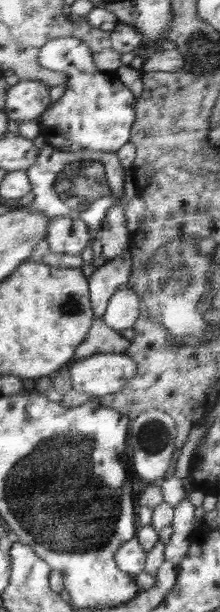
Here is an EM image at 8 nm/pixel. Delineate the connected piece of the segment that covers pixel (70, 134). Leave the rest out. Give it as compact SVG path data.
M75 37L49 40L40 52L40 65L49 70L66 71L68 74L63 94L38 116L40 135L45 137L47 144L65 152L89 149L116 153L129 143L131 127L135 122L133 94L121 84L117 70L101 72L101 69L96 67L92 59L92 50L83 40Z

